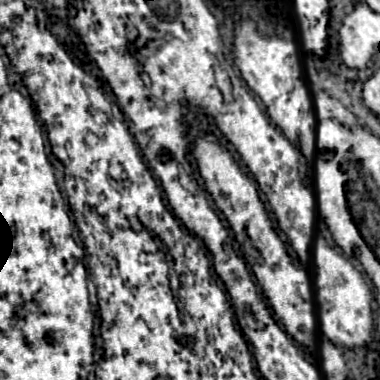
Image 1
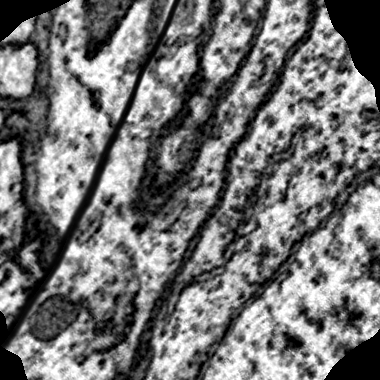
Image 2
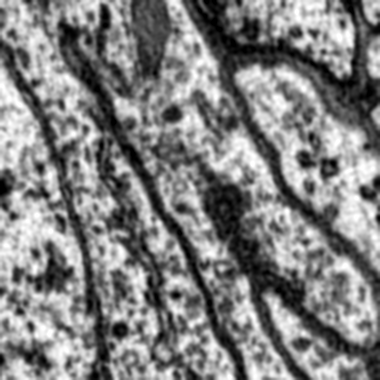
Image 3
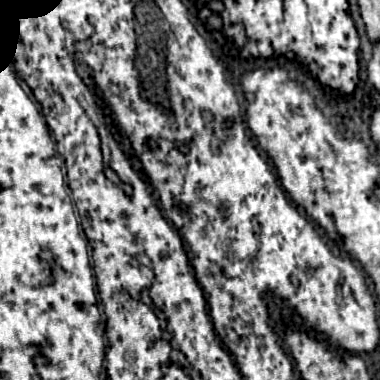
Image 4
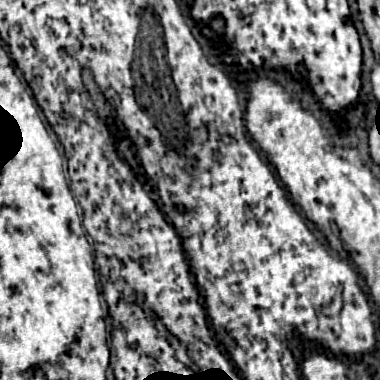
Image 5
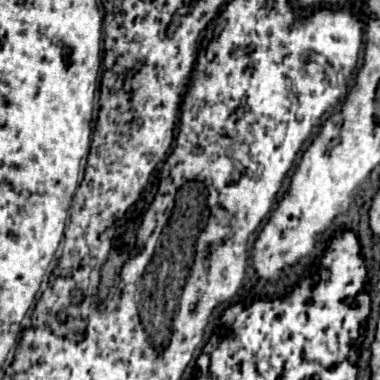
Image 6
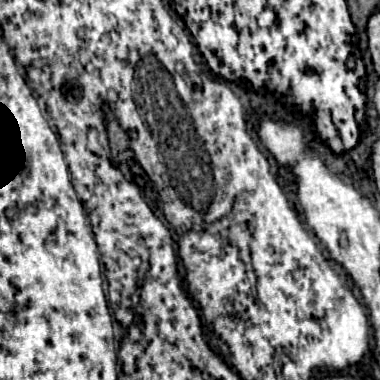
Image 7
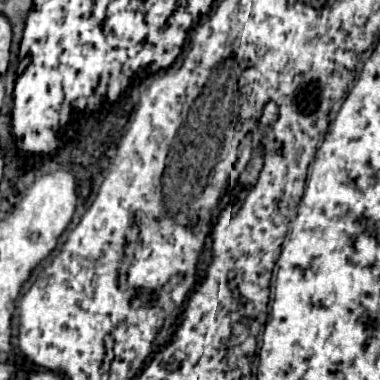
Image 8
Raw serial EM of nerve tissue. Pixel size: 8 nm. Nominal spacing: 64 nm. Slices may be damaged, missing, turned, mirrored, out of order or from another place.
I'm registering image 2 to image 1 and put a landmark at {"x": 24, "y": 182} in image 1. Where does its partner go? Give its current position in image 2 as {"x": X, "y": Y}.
{"x": 276, "y": 332}

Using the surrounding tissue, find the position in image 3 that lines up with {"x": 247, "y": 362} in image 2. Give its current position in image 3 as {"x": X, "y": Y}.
{"x": 9, "y": 143}

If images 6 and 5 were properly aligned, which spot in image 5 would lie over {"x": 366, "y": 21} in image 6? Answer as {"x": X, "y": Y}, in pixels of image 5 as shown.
{"x": 377, "y": 348}

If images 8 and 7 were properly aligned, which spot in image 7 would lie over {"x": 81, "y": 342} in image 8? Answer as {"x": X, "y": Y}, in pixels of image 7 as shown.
{"x": 300, "y": 352}

